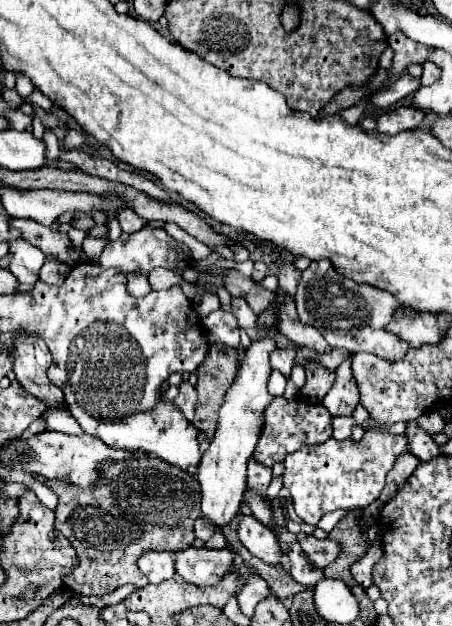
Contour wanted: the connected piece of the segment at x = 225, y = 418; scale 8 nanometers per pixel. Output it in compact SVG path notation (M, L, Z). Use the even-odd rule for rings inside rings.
M271 339L253 341L247 349L245 361L239 365L235 381L225 395L225 403L219 409L219 425L217 433L205 449L203 461L199 465L197 481L201 485L201 519L211 523L217 531L231 523L231 519L239 513L243 491L247 487L247 459L253 455L259 435L265 425L265 409L271 403L271 395L267 391L267 379L271 375L269 353L275 349Z

